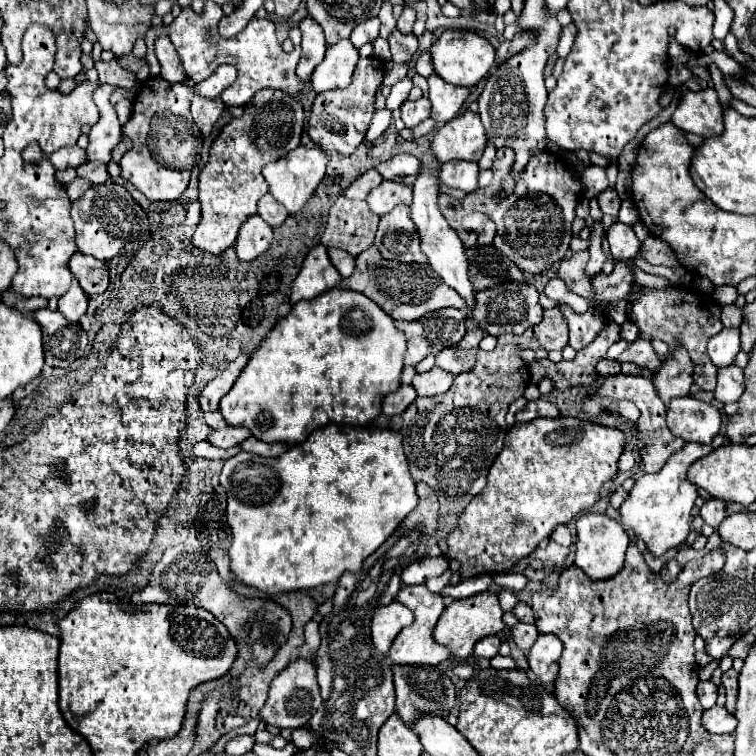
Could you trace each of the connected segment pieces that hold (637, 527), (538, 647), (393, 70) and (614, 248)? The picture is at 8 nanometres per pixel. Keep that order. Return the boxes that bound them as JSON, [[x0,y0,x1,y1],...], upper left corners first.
[[619,441,717,557],[527,635,563,681],[383,63,409,87],[607,221,641,261]]

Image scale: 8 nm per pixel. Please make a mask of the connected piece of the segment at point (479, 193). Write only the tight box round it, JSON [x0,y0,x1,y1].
[463,149,581,275]

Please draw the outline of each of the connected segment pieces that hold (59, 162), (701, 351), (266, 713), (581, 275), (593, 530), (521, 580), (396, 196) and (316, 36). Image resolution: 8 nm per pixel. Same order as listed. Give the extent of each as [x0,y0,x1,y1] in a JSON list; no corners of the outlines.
[[51,145,85,169],[619,283,723,391],[259,659,321,729],[557,251,591,297],[575,513,629,579],[493,573,527,591],[367,181,411,217],[297,17,327,81]]

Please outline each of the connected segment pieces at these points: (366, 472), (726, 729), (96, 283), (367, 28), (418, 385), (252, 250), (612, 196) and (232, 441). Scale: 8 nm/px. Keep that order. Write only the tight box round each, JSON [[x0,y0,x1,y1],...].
[[219,423,417,593],[701,705,737,735],[69,253,109,297],[351,19,379,49],[413,367,453,397],[235,215,273,261],[597,189,621,217],[207,427,251,449]]

